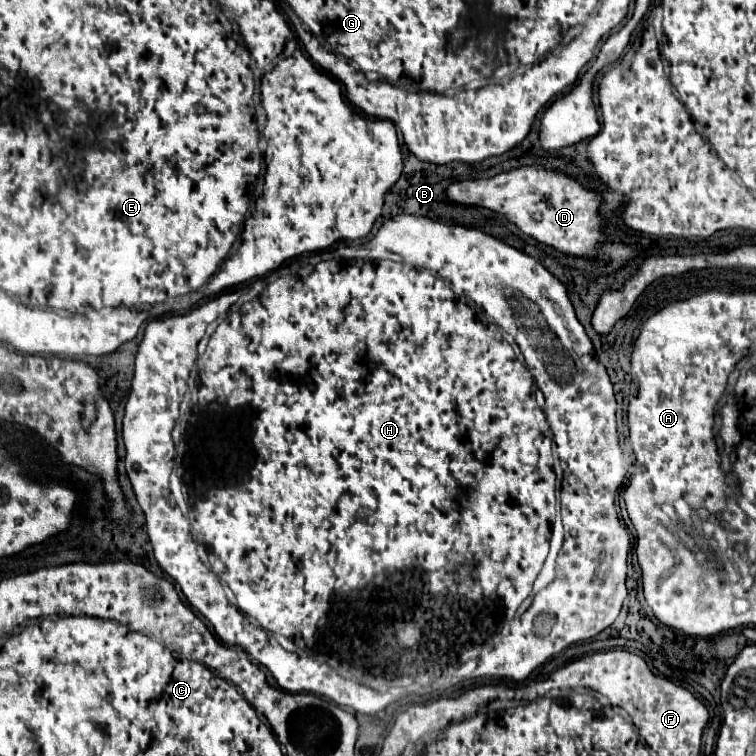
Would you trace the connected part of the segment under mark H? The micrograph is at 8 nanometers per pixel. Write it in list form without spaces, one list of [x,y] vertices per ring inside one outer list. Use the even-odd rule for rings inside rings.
[[[398,215],[398,217],[394,217],[394,219],[388,219],[388,221],[384,221],[384,225],[382,225],[382,227],[380,227],[380,229],[378,229],[378,233],[376,233],[376,235],[374,235],[374,237],[372,237],[372,239],[370,239],[370,241],[366,241],[366,243],[362,243],[362,245],[360,245],[360,249],[362,249],[362,255],[364,255],[364,257],[368,257],[368,259],[348,259],[348,261],[344,261],[344,259],[328,259],[328,261],[320,261],[320,263],[318,263],[318,265],[302,265],[302,267],[298,267],[298,269],[280,269],[280,271],[276,271],[276,273],[272,273],[272,275],[270,275],[270,277],[266,277],[266,279],[262,279],[262,281],[260,281],[260,283],[266,283],[266,285],[264,285],[264,289],[262,289],[262,291],[260,291],[260,293],[258,293],[258,295],[256,295],[256,297],[254,297],[254,299],[252,299],[252,301],[248,301],[248,303],[242,303],[242,305],[240,305],[240,309],[238,309],[238,311],[234,311],[234,313],[230,313],[230,315],[228,315],[228,317],[226,317],[226,319],[224,319],[224,321],[222,321],[222,323],[220,323],[220,325],[218,325],[218,327],[216,327],[216,331],[214,331],[214,333],[212,333],[212,335],[210,335],[210,341],[208,341],[208,347],[206,347],[206,353],[204,353],[204,355],[202,355],[202,357],[200,357],[200,359],[198,359],[198,371],[200,371],[200,385],[198,385],[198,389],[196,389],[196,393],[194,393],[194,399],[192,399],[192,403],[190,403],[190,415],[188,415],[188,419],[186,419],[186,421],[184,421],[184,429],[182,429],[182,437],[184,437],[184,443],[186,443],[186,451],[184,451],[184,455],[182,455],[182,469],[184,469],[184,473],[182,473],[182,483],[184,483],[184,485],[186,485],[186,487],[188,487],[188,495],[190,495],[190,511],[188,511],[188,519],[190,519],[190,523],[192,523],[192,533],[194,533],[194,537],[196,537],[196,539],[198,539],[198,541],[200,541],[200,543],[202,543],[202,545],[204,545],[204,547],[206,547],[206,551],[208,551],[208,555],[210,555],[210,563],[212,563],[212,571],[214,571],[214,573],[216,573],[216,575],[214,575],[214,573],[212,573],[212,571],[210,571],[210,569],[208,569],[208,567],[206,567],[206,565],[204,565],[204,563],[202,563],[202,561],[200,561],[200,557],[198,557],[198,553],[196,553],[196,543],[194,543],[194,539],[192,539],[192,533],[190,533],[190,523],[188,523],[188,519],[186,519],[186,517],[184,517],[184,515],[182,515],[182,511],[180,511],[180,507],[178,507],[178,505],[176,505],[176,501],[174,501],[174,495],[172,495],[172,493],[170,493],[170,489],[168,489],[168,477],[170,477],[170,471],[172,471],[172,457],[174,457],[174,443],[172,443],[172,435],[170,435],[170,433],[172,433],[172,427],[174,427],[174,421],[176,421],[176,417],[178,417],[178,405],[180,405],[180,401],[182,401],[182,397],[184,397],[184,391],[186,391],[186,381],[188,381],[188,375],[190,375],[190,372],[191,372],[191,370],[192,370],[192,369],[193,369],[193,367],[194,367],[194,363],[196,363],[196,357],[198,357],[198,353],[196,353],[196,345],[198,345],[198,341],[200,341],[200,339],[202,339],[202,335],[204,335],[204,331],[206,331],[206,327],[208,327],[208,325],[210,325],[210,323],[212,323],[212,321],[216,321],[216,319],[218,319],[218,317],[220,317],[220,315],[226,315],[226,313],[228,313],[228,307],[230,307],[230,305],[232,305],[232,303],[234,303],[234,299],[236,299],[236,291],[232,291],[232,293],[224,293],[224,295],[220,295],[220,297],[216,297],[216,299],[210,299],[210,301],[206,301],[206,303],[202,303],[202,305],[200,305],[200,307],[196,307],[196,309],[192,309],[192,311],[188,311],[188,313],[184,313],[184,315],[172,315],[172,317],[166,317],[166,319],[154,319],[154,321],[150,321],[150,323],[148,323],[148,327],[146,327],[146,333],[144,333],[144,339],[142,339],[142,343],[140,343],[140,349],[138,349],[138,355],[136,355],[136,367],[134,367],[134,377],[132,377],[132,387],[130,387],[130,395],[128,395],[128,401],[126,401],[126,415],[124,415],[124,429],[122,429],[122,437],[124,437],[124,445],[126,445],[126,457],[124,457],[124,463],[126,463],[126,473],[128,473],[128,479],[130,479],[130,483],[132,483],[132,489],[134,489],[134,495],[136,495],[136,501],[138,501],[138,505],[140,505],[140,507],[142,507],[142,511],[144,511],[144,515],[146,515],[146,529],[148,529],[148,537],[150,537],[150,543],[152,543],[152,549],[154,549],[154,557],[156,557],[156,561],[158,561],[158,563],[160,563],[160,567],[162,567],[162,569],[164,569],[164,571],[166,571],[166,573],[168,573],[168,575],[170,575],[170,577],[172,577],[172,579],[174,579],[174,581],[176,581],[176,583],[178,583],[178,585],[180,585],[180,589],[182,589],[182,593],[184,593],[184,595],[186,595],[186,599],[188,599],[188,603],[190,603],[190,605],[192,605],[192,607],[194,607],[194,609],[196,609],[196,611],[198,611],[198,613],[200,613],[200,615],[202,615],[202,617],[204,617],[204,619],[206,619],[206,621],[208,621],[208,623],[210,623],[210,625],[212,625],[212,627],[214,627],[214,633],[216,633],[216,635],[218,635],[218,637],[220,637],[220,639],[222,639],[222,641],[224,641],[224,643],[228,643],[228,645],[238,645],[238,647],[242,647],[242,649],[246,649],[246,651],[248,651],[248,653],[250,653],[250,655],[252,655],[252,657],[254,657],[254,659],[256,659],[256,661],[258,661],[258,663],[260,663],[260,665],[264,665],[264,667],[266,667],[266,669],[268,669],[268,671],[270,671],[270,673],[272,673],[272,677],[274,677],[274,679],[276,679],[276,683],[278,683],[278,685],[280,685],[280,687],[282,687],[282,689],[286,689],[286,691],[290,691],[290,693],[300,693],[300,691],[308,691],[308,693],[314,693],[314,695],[320,695],[320,697],[326,697],[326,699],[330,699],[330,701],[334,701],[334,703],[336,703],[336,705],[340,705],[340,707],[350,707],[350,709],[354,709],[354,711],[358,711],[358,713],[364,713],[364,715],[376,715],[376,713],[378,713],[378,711],[382,711],[382,709],[386,709],[386,707],[388,707],[388,705],[390,705],[390,703],[392,703],[392,701],[394,701],[394,697],[392,697],[392,695],[390,695],[390,693],[378,693],[378,691],[374,691],[374,689],[370,689],[370,687],[364,687],[364,685],[358,685],[358,683],[354,683],[354,681],[348,681],[348,679],[344,679],[344,677],[342,677],[342,675],[338,675],[338,673],[334,673],[334,671],[332,671],[332,667],[330,667],[330,665],[326,665],[326,663],[318,663],[318,661],[314,661],[314,659],[310,659],[310,657],[308,657],[308,659],[302,659],[302,657],[298,657],[298,655],[296,655],[296,653],[290,653],[290,651],[284,651],[284,649],[282,649],[282,645],[280,645],[280,643],[278,643],[278,641],[276,641],[276,637],[274,637],[274,635],[272,635],[272,633],[280,633],[280,635],[284,635],[284,637],[288,637],[288,639],[296,639],[296,637],[314,637],[314,633],[318,633],[318,623],[328,623],[328,633],[340,633],[340,637],[350,637],[350,639],[306,639],[306,647],[308,647],[308,649],[312,649],[312,651],[316,651],[316,653],[318,653],[318,651],[320,651],[320,653],[322,653],[322,655],[328,655],[328,657],[334,657],[334,659],[338,659],[338,661],[344,661],[344,663],[348,663],[348,665],[352,665],[352,667],[356,667],[356,669],[362,669],[362,671],[364,671],[364,673],[370,673],[370,675],[374,675],[374,677],[376,677],[376,679],[380,679],[380,681],[384,681],[384,683],[398,683],[398,685],[400,685],[400,683],[402,683],[402,679],[403,679],[403,677],[404,677],[404,678],[405,678],[405,677],[411,677],[411,678],[412,678],[412,680],[413,680],[413,681],[411,681],[411,682],[412,682],[412,696],[414,696],[414,694],[431,694],[431,693],[432,693],[432,694],[433,694],[433,693],[439,693],[439,692],[443,692],[443,691],[445,691],[445,690],[446,690],[446,689],[448,689],[448,688],[451,688],[451,687],[453,687],[453,686],[455,686],[455,685],[457,685],[457,684],[459,684],[459,683],[461,683],[461,682],[462,682],[462,681],[464,681],[464,680],[467,680],[467,679],[465,679],[465,678],[466,678],[466,677],[465,677],[465,676],[466,676],[466,675],[464,675],[464,674],[466,674],[466,673],[468,673],[468,672],[467,672],[467,671],[468,671],[468,668],[467,668],[467,667],[461,667],[461,668],[460,668],[460,665],[464,665],[464,663],[466,663],[466,661],[470,661],[470,659],[474,659],[474,657],[478,657],[478,653],[480,653],[480,649],[482,649],[482,645],[484,645],[484,643],[486,643],[486,639],[490,639],[490,637],[492,637],[492,635],[493,635],[493,638],[491,638],[491,639],[493,639],[493,640],[490,640],[490,641],[489,641],[489,651],[488,651],[488,653],[486,653],[486,655],[482,655],[482,657],[480,657],[480,663],[478,663],[478,667],[476,667],[476,675],[474,675],[474,677],[500,677],[500,679],[512,679],[512,681],[522,681],[522,679],[526,679],[526,677],[528,677],[528,675],[530,675],[530,673],[532,673],[532,671],[534,671],[534,669],[536,669],[536,667],[540,667],[540,665],[542,665],[542,663],[544,663],[544,661],[546,661],[546,659],[548,659],[548,657],[552,657],[552,655],[556,655],[556,653],[560,653],[560,651],[562,651],[562,649],[566,649],[566,647],[570,647],[570,645],[572,645],[572,643],[578,643],[578,641],[586,641],[586,639],[590,639],[590,637],[594,637],[594,635],[598,635],[598,633],[600,633],[600,631],[604,631],[604,629],[606,629],[606,627],[610,627],[610,625],[612,625],[612,623],[614,623],[614,619],[616,619],[616,617],[618,617],[618,613],[620,613],[620,607],[622,607],[622,601],[624,601],[624,597],[626,597],[626,593],[628,593],[628,591],[626,591],[626,557],[628,557],[628,549],[630,549],[630,535],[628,535],[628,531],[626,531],[626,527],[624,527],[624,525],[622,525],[622,523],[620,523],[620,519],[618,519],[618,513],[616,513],[616,507],[614,507],[614,497],[616,497],[616,491],[618,491],[618,487],[620,487],[620,486],[622,486],[622,485],[623,485],[623,484],[624,484],[624,483],[625,483],[625,482],[623,482],[623,481],[624,481],[624,479],[626,479],[626,478],[624,478],[624,477],[626,477],[626,476],[627,476],[627,477],[628,477],[628,475],[627,475],[627,470],[626,470],[626,465],[627,465],[627,464],[628,464],[628,463],[633,463],[633,462],[634,462],[634,461],[633,461],[633,457],[632,457],[632,455],[633,455],[633,452],[632,452],[632,450],[630,450],[630,449],[627,449],[627,448],[626,448],[626,447],[623,447],[623,446],[622,446],[622,444],[621,444],[621,443],[620,443],[620,441],[619,441],[619,437],[618,437],[618,431],[616,431],[616,417],[614,417],[614,413],[616,413],[616,399],[614,399],[614,391],[612,391],[612,383],[610,383],[610,379],[608,379],[608,373],[606,373],[606,369],[604,369],[604,365],[602,365],[602,363],[600,363],[600,361],[598,361],[598,359],[596,359],[596,355],[594,355],[594,347],[592,347],[592,341],[590,341],[590,339],[588,339],[588,335],[586,335],[586,331],[584,331],[584,327],[582,327],[582,325],[580,325],[580,321],[578,321],[578,319],[576,319],[576,313],[574,313],[574,307],[572,307],[572,303],[570,303],[570,299],[568,299],[568,295],[566,295],[566,289],[564,289],[564,285],[562,285],[562,283],[560,283],[560,281],[558,281],[558,279],[556,279],[556,277],[554,277],[554,275],[552,275],[552,273],[550,273],[550,271],[548,271],[548,269],[546,269],[546,267],[544,267],[544,265],[542,265],[542,263],[538,263],[538,261],[536,261],[536,259],[532,259],[532,257],[530,257],[530,255],[526,255],[526,253],[522,253],[522,251],[518,251],[518,249],[514,249],[514,247],[510,247],[510,245],[506,245],[506,243],[502,243],[502,241],[498,241],[498,239],[496,239],[496,237],[490,237],[490,235],[486,235],[486,233],[482,233],[482,231],[478,231],[478,229],[466,229],[466,227],[460,227],[460,225],[444,225],[444,223],[438,223],[438,221],[432,221],[432,219],[428,219],[428,217],[426,217],[426,219],[424,219],[424,217],[414,217],[414,215]],[[498,327],[502,327],[502,329],[504,329],[504,331],[506,331],[506,333],[508,333],[508,335],[512,335],[512,337],[514,337],[514,341],[516,341],[516,345],[518,345],[518,347],[520,347],[520,351],[522,351],[522,355],[524,355],[524,361],[526,361],[526,367],[528,367],[528,369],[524,369],[524,365],[522,365],[522,363],[520,363],[520,361],[518,361],[518,359],[516,359],[516,353],[514,353],[514,349],[512,349],[512,347],[510,347],[510,343],[508,343],[508,341],[506,341],[506,339],[504,339],[504,337],[502,337],[502,333],[500,333],[500,329],[498,329]],[[248,371],[250,371],[250,373],[258,373],[258,379],[256,379],[256,381],[258,381],[258,407],[252,407],[252,383],[250,383],[250,379],[252,379],[252,381],[254,381],[254,377],[250,377],[250,375],[246,375],[246,373],[248,373]],[[534,381],[536,381],[536,385],[538,385],[538,389],[540,389],[540,391],[542,391],[542,393],[544,393],[544,401],[546,401],[546,403],[544,403],[544,413],[546,413],[546,417],[544,417],[544,413],[542,413],[542,409],[540,409],[540,407],[538,407],[538,403],[536,403],[536,399],[534,399]],[[558,397],[562,397],[562,399],[564,399],[564,403],[566,403],[566,401],[568,401],[568,397],[572,397],[572,399],[574,399],[574,403],[582,403],[582,407],[558,407]],[[550,429],[552,429],[552,433],[554,433],[554,443],[556,443],[556,451],[558,451],[558,457],[560,457],[560,467],[562,467],[562,495],[560,495],[560,503],[562,503],[562,521],[564,521],[564,531],[566,531],[566,533],[564,533],[564,547],[570,547],[570,551],[568,551],[568,553],[566,553],[566,551],[562,551],[562,553],[560,553],[560,557],[558,557],[558,571],[556,571],[556,579],[554,579],[554,561],[556,561],[556,555],[558,555],[558,551],[560,551],[560,547],[562,547],[562,523],[560,523],[560,521],[558,521],[558,525],[554,525],[554,529],[552,529],[552,521],[554,521],[554,517],[556,517],[556,479],[554,479],[554,469],[552,469],[552,443],[550,443]],[[588,559],[592,559],[592,561],[590,561],[590,563],[596,563],[596,565],[598,565],[598,567],[596,567],[596,573],[594,573],[594,579],[586,579],[586,561],[588,561]],[[536,577],[538,577],[538,585],[548,585],[548,583],[546,583],[546,581],[548,581],[548,579],[550,579],[550,581],[552,581],[552,579],[554,579],[554,581],[552,581],[552,583],[550,583],[550,585],[548,585],[548,587],[546,587],[546,589],[542,589],[542,591],[540,591],[540,593],[536,593],[536,595],[534,595],[534,599],[532,599],[532,605],[530,605],[530,607],[528,607],[528,609],[526,609],[526,611],[524,611],[524,613],[522,613],[522,617],[520,617],[520,619],[518,619],[518,621],[516,621],[516,623],[514,623],[514,625],[513,625],[513,622],[514,622],[514,621],[515,621],[515,620],[517,620],[517,619],[515,619],[515,618],[514,618],[514,619],[512,619],[512,617],[514,617],[514,613],[516,613],[516,609],[518,609],[518,607],[520,607],[520,603],[522,603],[522,601],[524,601],[524,599],[526,599],[526,597],[528,597],[528,595],[530,595],[530,591],[532,591],[532,583],[534,583],[534,579],[536,579]],[[350,643],[370,643],[370,647],[378,647],[378,651],[394,651],[394,657],[374,657],[374,655],[370,655],[370,649],[350,649]],[[402,665],[410,665],[410,666],[409,666],[409,668],[410,668],[410,675],[403,675],[403,676],[402,676]]]

